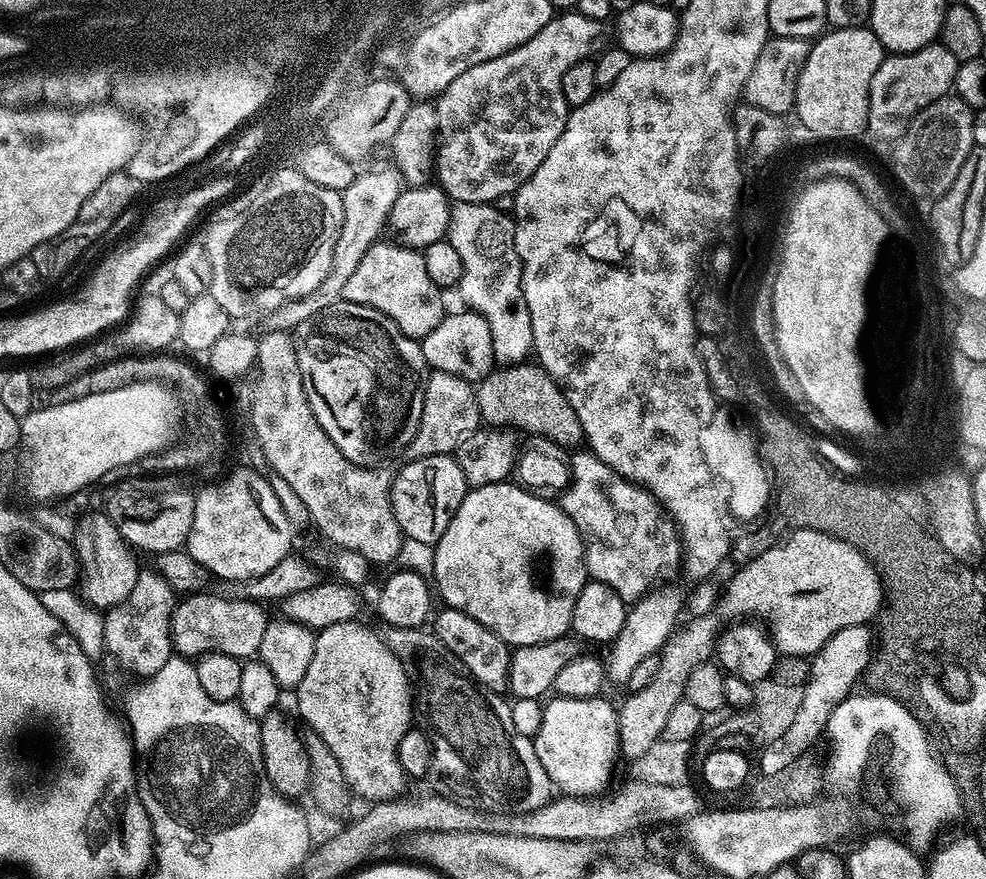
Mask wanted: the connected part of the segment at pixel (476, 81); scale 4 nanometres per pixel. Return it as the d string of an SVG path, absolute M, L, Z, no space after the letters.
M574 10L559 13L529 42L498 58L470 67L440 93L434 104L438 126L435 169L439 187L451 201L495 203L498 198L513 195L545 161L551 146L565 130L570 111L570 105L562 94L561 78L570 66L591 55L589 52L600 28L599 21L587 19Z

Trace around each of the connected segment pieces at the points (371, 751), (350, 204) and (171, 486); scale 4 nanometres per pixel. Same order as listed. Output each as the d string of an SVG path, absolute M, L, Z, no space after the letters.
M359 619L347 620L321 628L315 633L314 658L310 658L310 666L306 666L306 674L294 690L294 696L300 707L301 718L309 724L307 727L326 742L338 760L349 789L357 797L365 796L368 802L395 800L406 792L406 777L396 751L414 724L412 689L407 671L402 670L402 666L400 670L402 660L391 652L387 639L360 623Z
M388 166L388 168L378 169L377 172L361 171L350 183L350 186L346 186L344 191L340 192L344 221L342 230L338 234L338 242L334 242L332 265L326 278L322 278L322 282L317 288L305 292L302 298L294 298L290 302L278 306L273 312L267 313L268 326L266 328L268 332L291 333L292 328L298 327L299 324L306 323L305 325L307 325L309 321L332 307L343 297L346 282L350 279L350 274L354 274L358 262L362 262L362 254L366 254L366 250L370 250L370 246L381 239L380 231L385 231L388 215L392 213L392 207L401 190L400 173L395 167Z
M152 474L145 478L143 475L133 475L131 479L116 484L107 494L108 517L116 523L125 542L133 549L141 548L144 552L159 554L161 552L175 552L183 549L188 542L188 535L194 522L194 506L196 505L196 492L188 489L186 485L179 484L168 474Z

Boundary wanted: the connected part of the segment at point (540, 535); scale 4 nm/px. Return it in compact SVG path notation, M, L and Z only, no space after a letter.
M515 482L487 484L481 488L472 488L464 495L458 510L450 518L450 526L446 526L442 538L434 545L435 552L433 554L431 575L434 579L436 578L436 584L434 580L434 588L438 596L444 599L443 603L447 607L457 608L457 610L466 613L470 618L482 622L482 626L486 626L494 634L498 634L498 638L502 638L504 643L513 649L521 648L522 646L534 646L542 642L557 640L560 636L569 635L572 627L572 615L574 614L574 602L578 598L582 586L589 579L588 569L584 567L584 543L574 526L574 522L570 522L568 515L560 509L559 503L552 501L551 504L548 500L551 499L530 492L526 488L521 488Z

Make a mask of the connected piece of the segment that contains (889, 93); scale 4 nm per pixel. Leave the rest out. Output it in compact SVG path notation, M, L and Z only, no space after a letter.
M933 42L913 52L897 52L885 55L874 82L870 82L870 106L868 107L867 130L895 136L908 129L908 124L926 106L953 91L956 71L960 61L946 50L946 46Z

